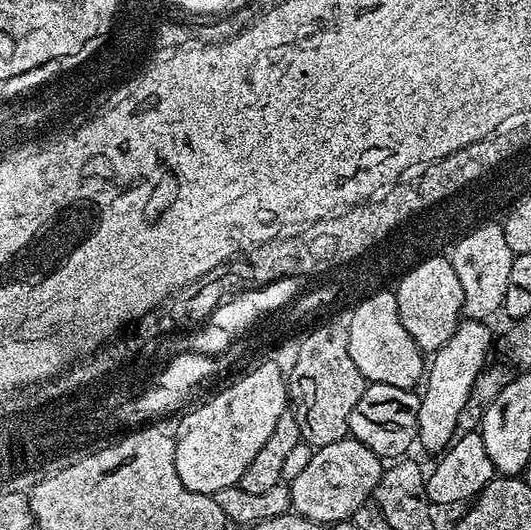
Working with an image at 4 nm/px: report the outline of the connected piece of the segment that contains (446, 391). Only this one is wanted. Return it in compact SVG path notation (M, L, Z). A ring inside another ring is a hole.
M480 320L461 321L452 338L446 340L440 350L431 355L426 381L423 383L424 390L420 394L416 429L419 445L424 445L428 450L443 452L457 437L456 425L460 422L460 413L468 406L472 385L475 384L476 377L484 366L484 357L488 354L488 330L484 326L487 325Z

